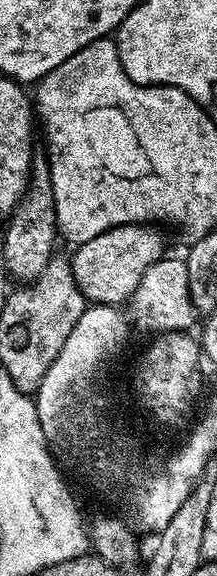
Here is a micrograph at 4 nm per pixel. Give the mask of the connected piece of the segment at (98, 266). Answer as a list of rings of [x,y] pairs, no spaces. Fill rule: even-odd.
[[[131,222],[125,226],[115,226],[94,240],[86,240],[75,247],[70,254],[74,280],[82,296],[97,306],[119,307],[120,302],[127,303],[138,288],[146,268],[158,259],[165,257],[164,234],[159,225]]]

